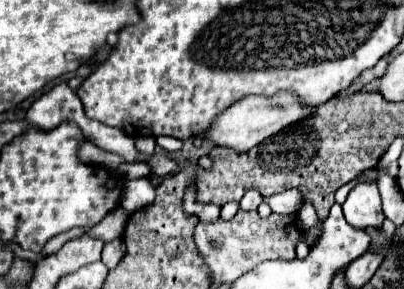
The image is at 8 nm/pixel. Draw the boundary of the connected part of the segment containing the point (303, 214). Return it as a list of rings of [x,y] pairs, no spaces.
[[[310,202],[303,203],[302,207],[298,211],[297,218],[302,222],[303,228],[307,229],[314,227],[319,221],[315,209]]]

